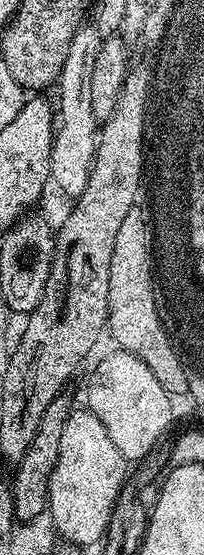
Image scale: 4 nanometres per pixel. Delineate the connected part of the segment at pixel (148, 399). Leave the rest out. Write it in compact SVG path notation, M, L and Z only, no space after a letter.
M115 349L112 352L112 355L105 356L96 365L95 372L91 375L91 388L87 391L86 406L99 418L101 425L105 425L105 433L109 433L113 445L117 445L117 449L121 449L123 456L129 461L138 461L155 450L157 444L162 440L159 438L166 433L167 426L171 423L173 399L165 389L161 389L157 377L153 377L153 373L149 373L149 365L145 365L128 351Z

